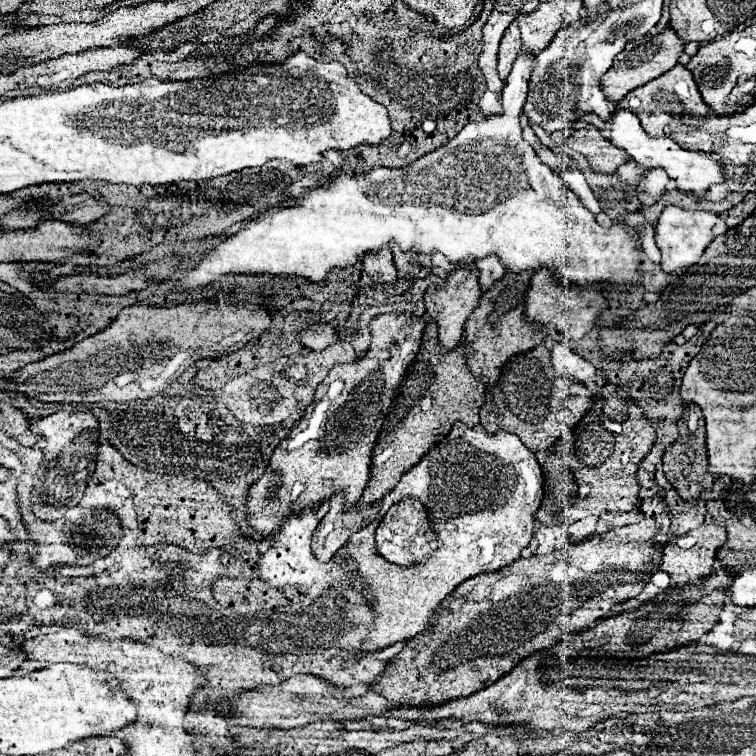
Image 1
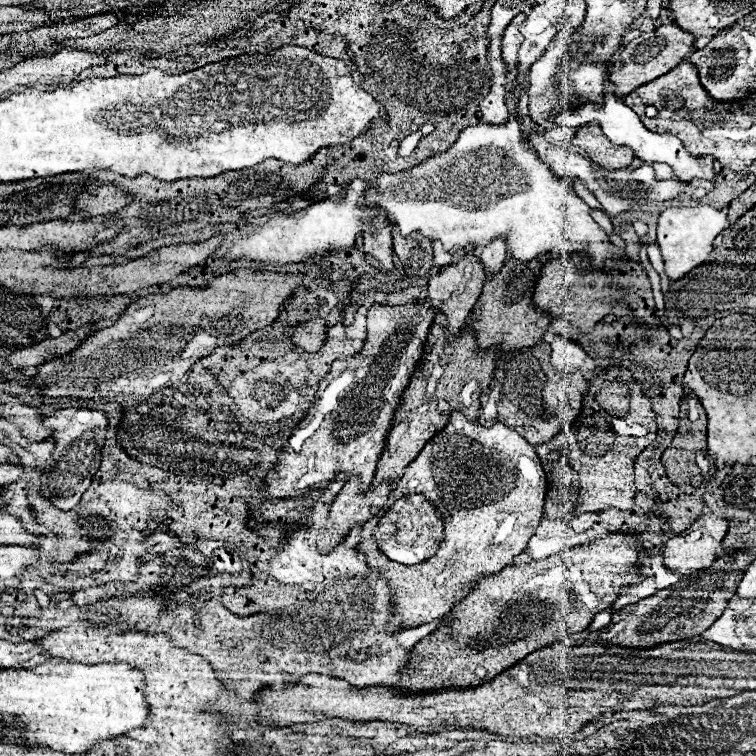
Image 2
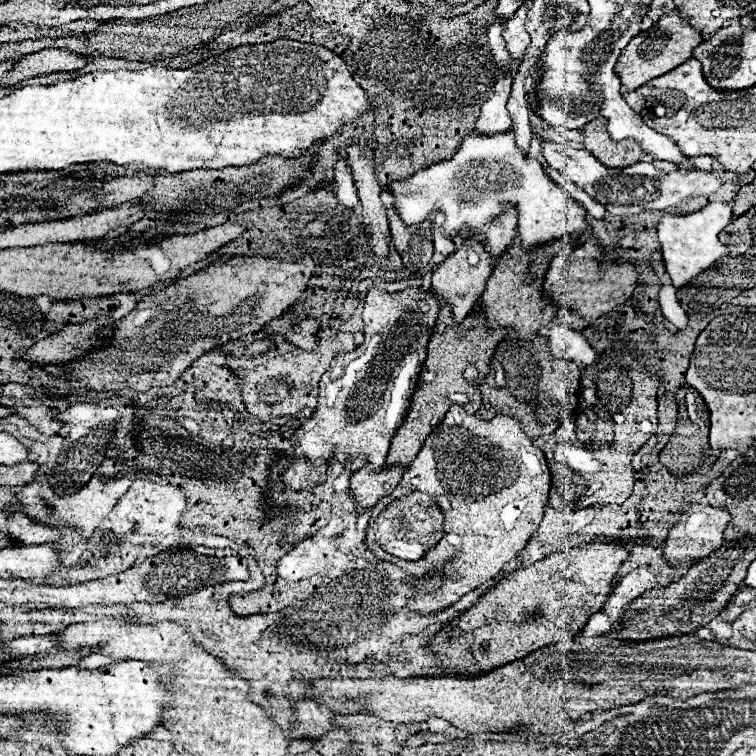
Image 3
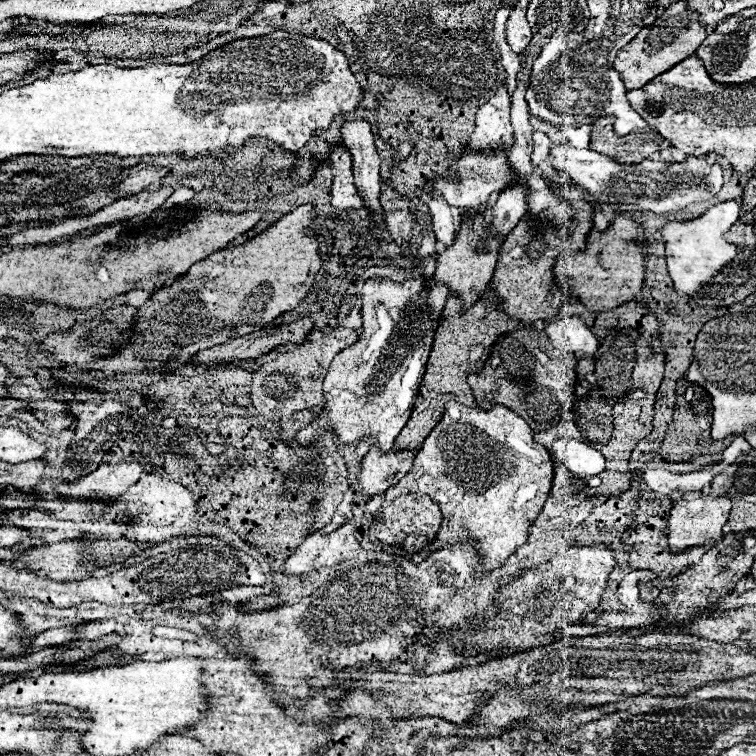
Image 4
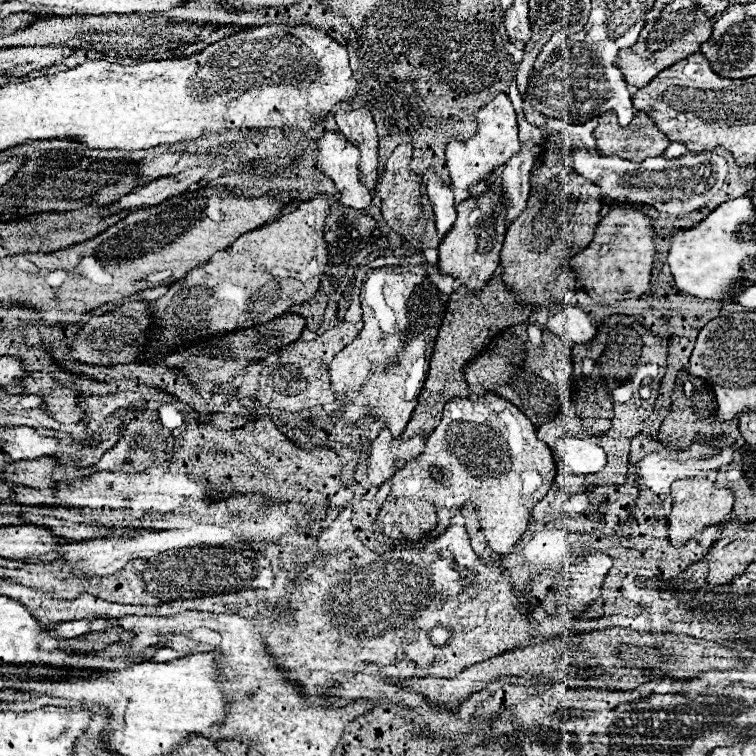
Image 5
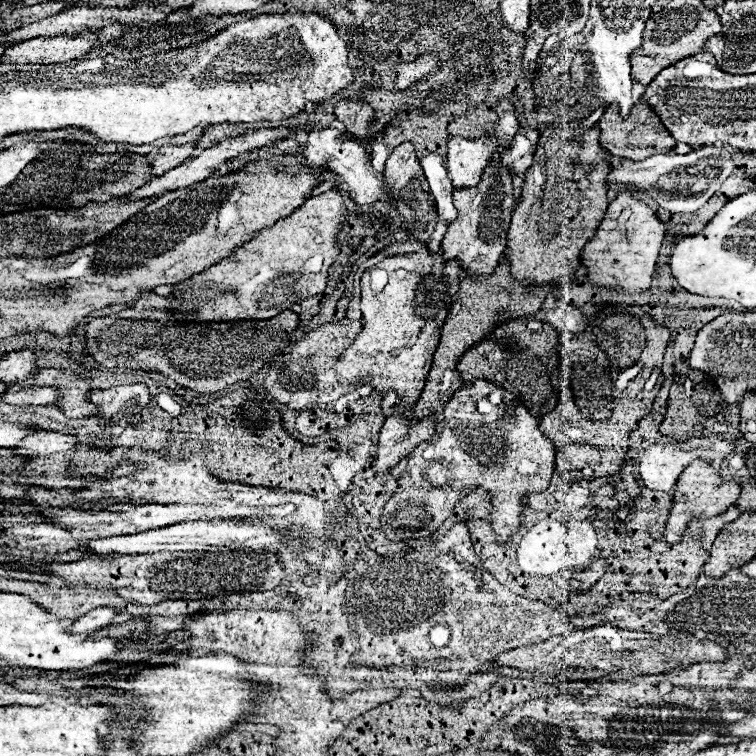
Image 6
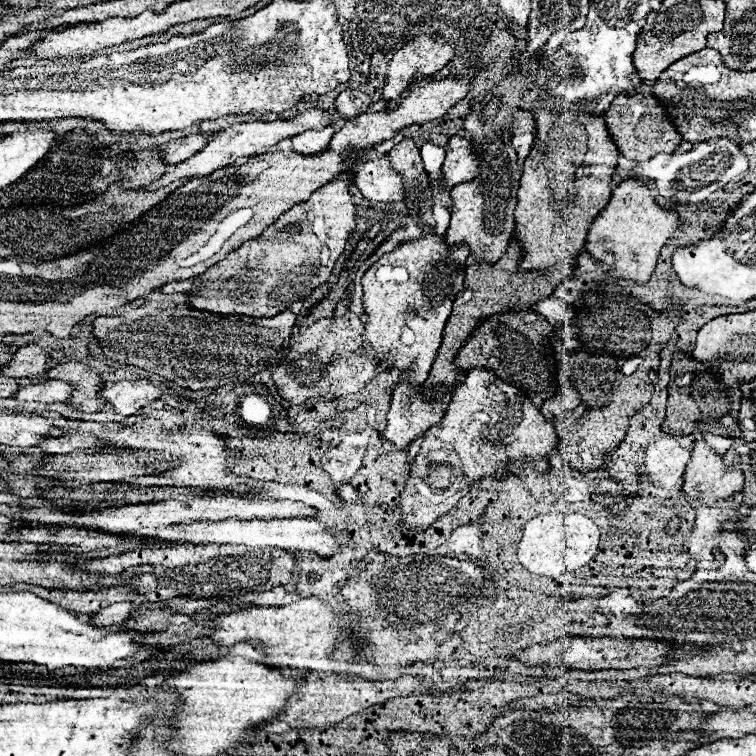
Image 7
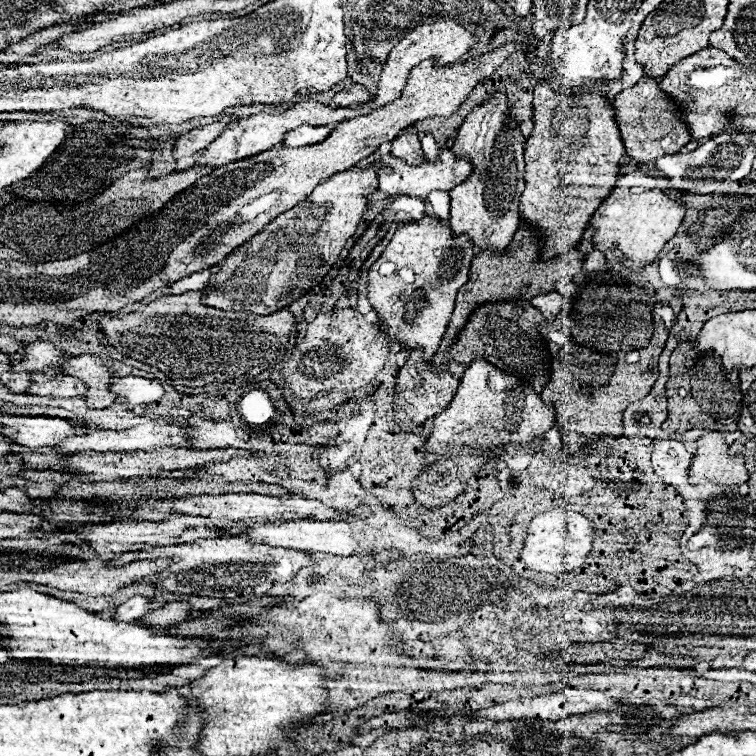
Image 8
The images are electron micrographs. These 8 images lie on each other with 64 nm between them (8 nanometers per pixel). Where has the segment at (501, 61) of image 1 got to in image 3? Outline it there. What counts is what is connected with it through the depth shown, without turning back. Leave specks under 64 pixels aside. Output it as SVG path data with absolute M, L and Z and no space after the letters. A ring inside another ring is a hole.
M522 4L516 10L516 14L506 22L506 28L504 28L506 48L508 48L508 52L512 54L514 60L520 60L522 58L522 50L526 50L526 46L530 44L530 34L524 28L526 12L528 12L528 6Z

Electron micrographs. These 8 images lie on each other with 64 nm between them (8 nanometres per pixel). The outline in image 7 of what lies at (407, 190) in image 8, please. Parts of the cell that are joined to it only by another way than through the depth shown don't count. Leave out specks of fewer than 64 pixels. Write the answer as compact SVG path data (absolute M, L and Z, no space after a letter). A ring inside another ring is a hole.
M454 136L448 142L446 158L442 164L442 182L450 190L456 184L470 182L478 176L478 164L480 158L474 150L470 150L470 142L462 140L460 136ZM366 150L358 160L350 164L350 170L356 168L366 158L370 160L352 174L358 192L370 202L402 200L406 196L404 178L392 168L392 162L388 156L378 158L374 150Z

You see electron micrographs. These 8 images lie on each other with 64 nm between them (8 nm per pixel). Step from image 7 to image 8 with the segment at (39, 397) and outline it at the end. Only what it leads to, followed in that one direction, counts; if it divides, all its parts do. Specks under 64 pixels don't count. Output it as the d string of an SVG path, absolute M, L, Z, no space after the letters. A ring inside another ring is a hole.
M56 374L42 384L34 382L28 388L28 394L58 396L58 398L74 398L74 396L82 396L86 392L88 392L88 386L82 380L78 380L74 376L66 376L66 374Z

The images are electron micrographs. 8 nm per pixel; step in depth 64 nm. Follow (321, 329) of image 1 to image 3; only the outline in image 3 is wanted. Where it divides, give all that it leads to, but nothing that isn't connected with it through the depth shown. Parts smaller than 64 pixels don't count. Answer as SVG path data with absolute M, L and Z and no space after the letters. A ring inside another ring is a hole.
M312 318L302 320L300 324L296 324L290 332L284 334L284 338L292 344L296 344L302 350L312 350L316 344L316 334L318 334L318 322Z

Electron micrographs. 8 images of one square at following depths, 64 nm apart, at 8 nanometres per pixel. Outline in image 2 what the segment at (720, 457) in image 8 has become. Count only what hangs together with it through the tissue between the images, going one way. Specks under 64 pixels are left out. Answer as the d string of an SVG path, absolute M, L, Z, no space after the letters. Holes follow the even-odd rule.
M712 512L694 520L694 524L672 536L664 544L664 564L672 572L690 576L710 566L716 554L722 550L722 540L728 532L728 520L716 518Z

